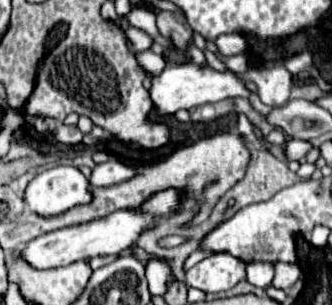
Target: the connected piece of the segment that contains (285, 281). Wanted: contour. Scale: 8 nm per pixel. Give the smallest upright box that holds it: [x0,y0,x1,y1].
[272,263,302,289]

